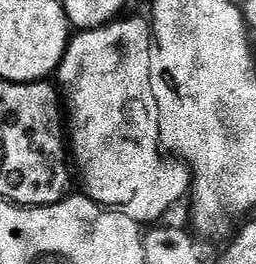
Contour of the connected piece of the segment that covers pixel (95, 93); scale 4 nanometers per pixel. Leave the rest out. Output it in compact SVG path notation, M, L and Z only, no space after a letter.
M113 24L87 29L78 32L65 49L55 81L58 81L56 84L67 114L67 145L76 176L77 173L81 176L84 196L88 200L127 215L135 222L157 223L180 197L184 198L190 191L185 187L185 169L177 169L177 165L161 165L161 161L157 161L157 149L153 149L153 137L157 137L157 129L153 129L153 125L157 125L157 117L153 117L155 95L151 89L145 89L145 61L117 61L118 32Z

